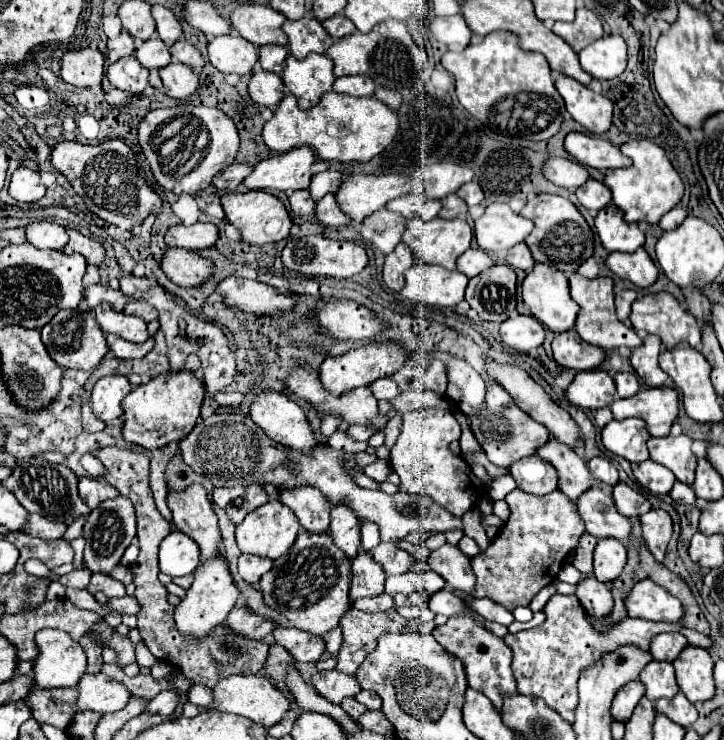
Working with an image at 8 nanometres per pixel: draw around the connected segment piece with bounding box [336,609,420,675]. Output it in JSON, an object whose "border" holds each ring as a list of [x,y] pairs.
{"border":[[[350,609],[340,619],[340,625],[342,625],[342,631],[344,631],[344,643],[342,643],[340,653],[338,653],[336,669],[342,671],[342,673],[348,673],[348,675],[354,675],[356,669],[360,667],[360,663],[366,659],[366,655],[370,651],[374,651],[376,641],[378,641],[380,635],[384,635],[384,633],[410,633],[410,631],[416,631],[420,621],[408,621],[408,619],[400,617],[396,613],[396,609],[382,611],[382,613],[364,613],[364,611],[358,611],[358,609]]]}

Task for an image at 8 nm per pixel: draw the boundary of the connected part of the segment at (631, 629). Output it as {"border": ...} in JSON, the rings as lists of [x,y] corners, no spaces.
{"border":[[[552,595],[544,607],[546,621],[540,627],[530,631],[520,631],[516,635],[508,633],[504,643],[512,649],[512,673],[518,683],[518,693],[542,697],[554,711],[568,719],[568,691],[574,691],[574,681],[582,669],[586,669],[594,659],[602,657],[608,651],[614,651],[620,645],[634,643],[642,649],[650,647],[650,641],[658,633],[680,631],[682,623],[654,623],[646,619],[624,619],[608,633],[598,633],[592,629],[586,611],[582,609],[576,595]]]}

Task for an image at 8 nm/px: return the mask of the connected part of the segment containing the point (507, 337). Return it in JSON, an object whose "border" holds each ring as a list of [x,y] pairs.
{"border":[[[512,315],[500,327],[502,343],[518,353],[532,353],[544,341],[544,327],[532,315]]]}

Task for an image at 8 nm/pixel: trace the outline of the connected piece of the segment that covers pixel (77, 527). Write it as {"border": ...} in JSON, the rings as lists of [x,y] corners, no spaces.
{"border":[[[84,517],[82,519],[76,519],[68,529],[66,529],[66,533],[64,533],[64,537],[62,539],[66,539],[66,541],[72,541],[72,539],[78,539],[78,537],[82,537],[82,527],[84,527]]]}

